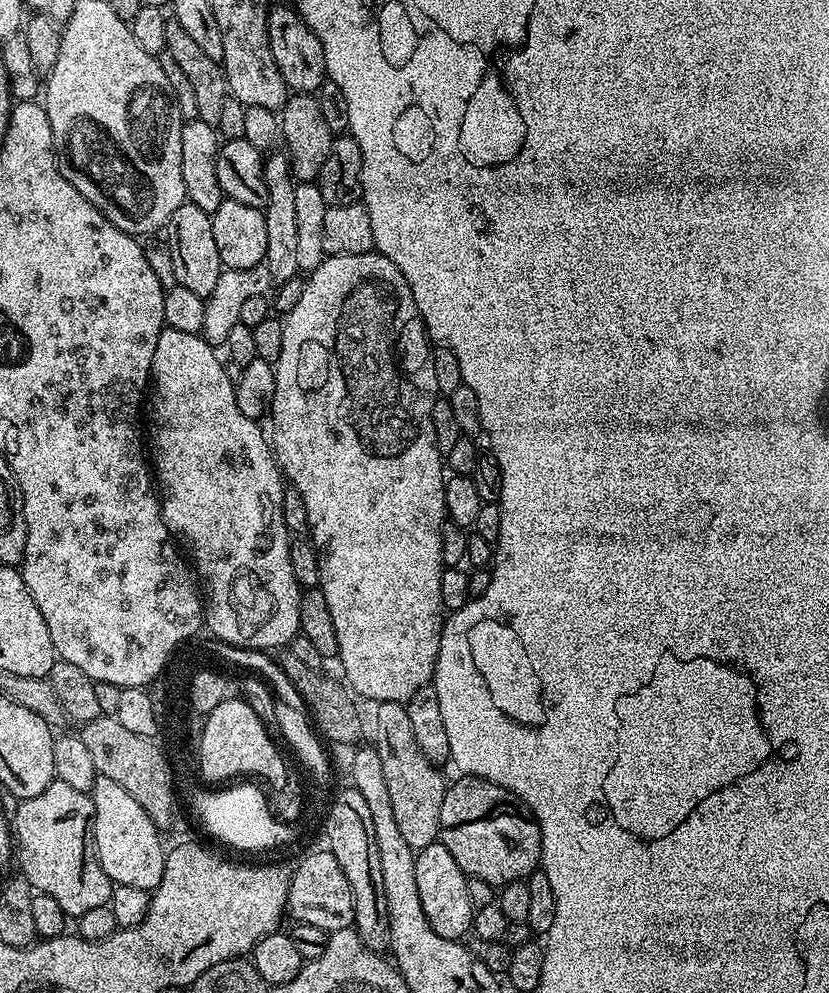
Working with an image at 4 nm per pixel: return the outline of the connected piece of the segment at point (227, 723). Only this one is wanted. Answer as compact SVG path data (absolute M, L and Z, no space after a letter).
M241 698L227 700L216 706L214 710L210 710L204 716L204 729L201 732L199 757L201 777L209 782L209 780L228 780L231 776L240 776L236 778L254 778L250 776L261 776L270 787L276 788L275 790L287 789L290 771L284 765L284 760L280 757L280 752L276 749L276 744L272 741L272 736L267 731L271 732L265 723L260 720L258 714Z

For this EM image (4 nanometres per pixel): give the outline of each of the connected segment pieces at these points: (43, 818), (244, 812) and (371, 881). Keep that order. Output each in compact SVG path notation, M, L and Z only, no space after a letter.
M55 779L42 794L20 801L14 821L14 840L18 845L18 862L23 879L32 885L39 895L54 898L62 906L65 916L75 918L94 910L97 906L108 904L112 899L113 882L102 870L100 859L90 854L90 825L92 823L92 798L82 790L68 786L65 781Z
M240 782L238 786L212 791L212 788L204 787L201 791L193 790L191 783L186 783L186 793L189 800L194 803L198 812L204 816L206 824L222 838L229 841L231 849L270 850L278 844L290 841L294 836L294 828L289 823L283 823L275 815L271 803L267 802L263 792L250 785L250 782Z
M345 786L333 798L332 809L324 820L324 836L328 839L327 850L332 852L354 890L380 887L382 862L378 862L378 842L374 842L374 813L370 806L366 806L366 798L362 798L356 788Z

